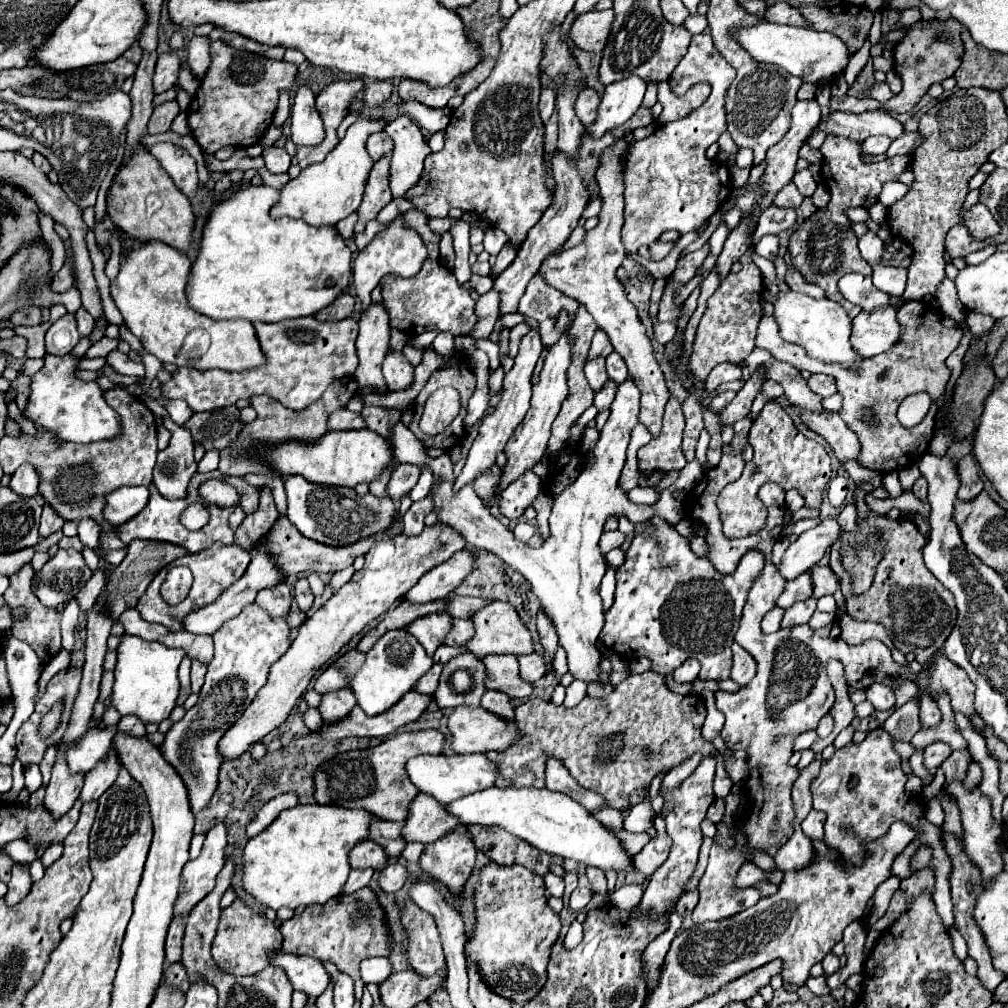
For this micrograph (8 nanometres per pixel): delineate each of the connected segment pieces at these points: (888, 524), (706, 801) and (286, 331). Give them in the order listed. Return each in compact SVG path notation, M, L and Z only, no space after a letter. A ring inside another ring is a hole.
M872 512L864 522L858 520L858 530L845 531L840 540L836 540L830 547L829 559L830 568L840 580L848 616L852 616L854 620L870 620L882 624L888 630L894 646L900 648L904 654L914 652L920 664L924 664L944 646L946 638L950 636L956 624L958 614L954 596L924 566L922 560L924 544L926 538L920 534L920 530L910 518L902 516L898 520L890 520L886 516L878 516ZM872 532L876 532L877 536L886 542L886 552L882 552L882 560L876 566L876 578L872 586L864 594L856 596L852 592L852 578L841 561L841 548L846 544L866 543Z
M712 756L702 758L698 768L694 770L694 774L690 778L686 778L676 790L660 792L664 796L662 816L666 820L666 832L672 838L672 848L670 848L666 862L650 876L648 888L646 888L642 902L638 906L640 908L638 910L640 920L650 920L650 922L666 920L670 916L670 910L668 910L670 904L676 904L678 898L684 894L684 886L690 880L690 876L694 874L696 864L698 864L698 850L700 850L700 844L702 844L700 822L704 820L708 806L716 800L714 790L712 790L714 772L716 772L716 760Z
M304 316L298 320L282 320L282 324L254 324L254 328L268 358L264 368L256 372L198 372L196 368L178 368L172 374L172 380L162 386L164 398L182 398L194 412L206 412L232 406L238 398L268 394L290 410L304 410L312 402L320 400L332 380L350 376L358 368L358 354L354 346L358 322L354 318L318 324L314 316Z

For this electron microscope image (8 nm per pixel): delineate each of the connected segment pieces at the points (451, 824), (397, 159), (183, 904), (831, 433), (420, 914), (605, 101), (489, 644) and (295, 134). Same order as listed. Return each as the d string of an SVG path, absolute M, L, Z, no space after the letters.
M418 794L410 804L410 816L406 818L406 840L430 844L458 826L458 818L452 816L446 806L430 798L430 794Z
M398 116L388 122L384 132L394 140L390 156L390 190L394 198L400 198L418 182L430 148L424 142L424 134L418 124L408 116Z
M220 822L206 834L200 856L186 862L182 872L182 890L174 904L174 914L188 914L214 888L214 880L224 866L226 844L228 826Z
M800 408L798 412L800 412L800 418L806 422L806 426L810 426L816 434L822 434L826 438L826 442L832 446L840 462L858 460L858 454L860 454L858 438L854 436L854 432L848 430L848 426L840 420L836 412L810 414L810 412L802 412Z
M410 900L406 902L402 922L408 930L406 958L412 964L412 968L422 976L434 976L436 972L440 972L446 966L446 962L442 956L440 936L434 918Z
M628 76L606 86L598 110L598 120L588 126L588 132L598 138L604 132L622 126L640 108L646 92L646 82L640 76Z
M494 602L484 608L484 612L476 612L472 616L472 622L476 626L476 634L470 640L468 648L474 656L484 658L488 654L514 654L514 656L524 656L534 652L534 640L522 618L518 616L516 608L508 602Z
M298 86L292 102L292 142L314 146L322 142L322 136L324 128L314 108L314 92L308 86Z

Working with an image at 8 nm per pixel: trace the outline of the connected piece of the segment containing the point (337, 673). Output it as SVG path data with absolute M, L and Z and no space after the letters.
M350 650L346 654L342 654L336 662L332 662L314 682L314 690L324 694L324 692L332 692L332 690L340 690L340 688L350 688L350 680L354 678L354 674L362 668L366 660L364 652L358 650Z

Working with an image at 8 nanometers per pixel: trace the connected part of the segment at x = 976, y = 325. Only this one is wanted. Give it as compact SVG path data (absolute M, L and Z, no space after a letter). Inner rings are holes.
M968 312L968 328L974 336L980 336L980 334L988 332L992 326L994 326L992 316L984 316L984 314L978 314L978 312Z

